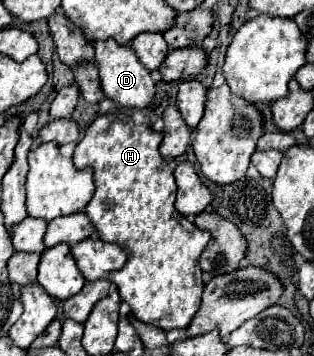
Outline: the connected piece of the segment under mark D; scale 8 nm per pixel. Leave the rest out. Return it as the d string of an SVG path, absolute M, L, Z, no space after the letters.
M114 39L106 41L96 41L94 43L95 62L100 71L100 81L102 81L102 91L106 97L112 101L118 101L122 107L146 107L154 93L156 93L156 83L152 81L150 71L138 61L136 53L128 45L118 45Z

